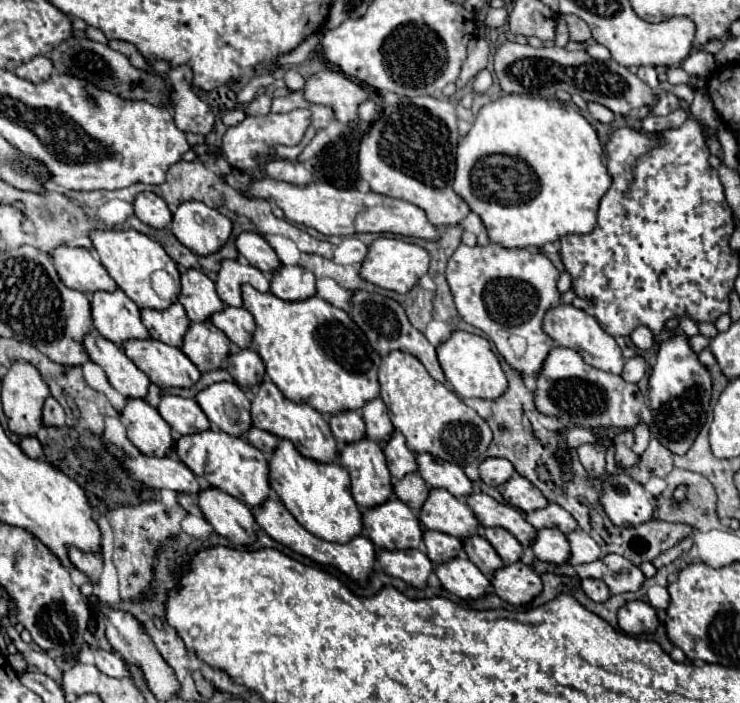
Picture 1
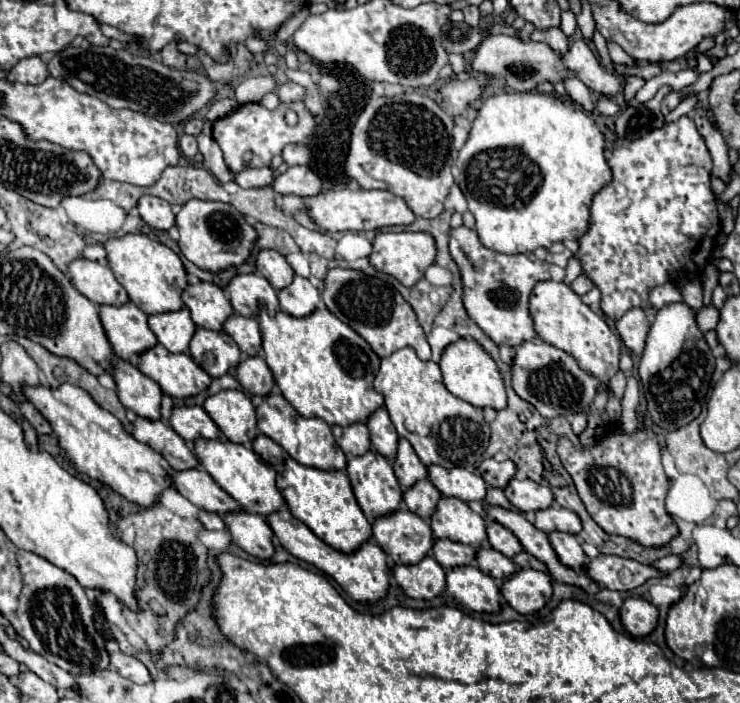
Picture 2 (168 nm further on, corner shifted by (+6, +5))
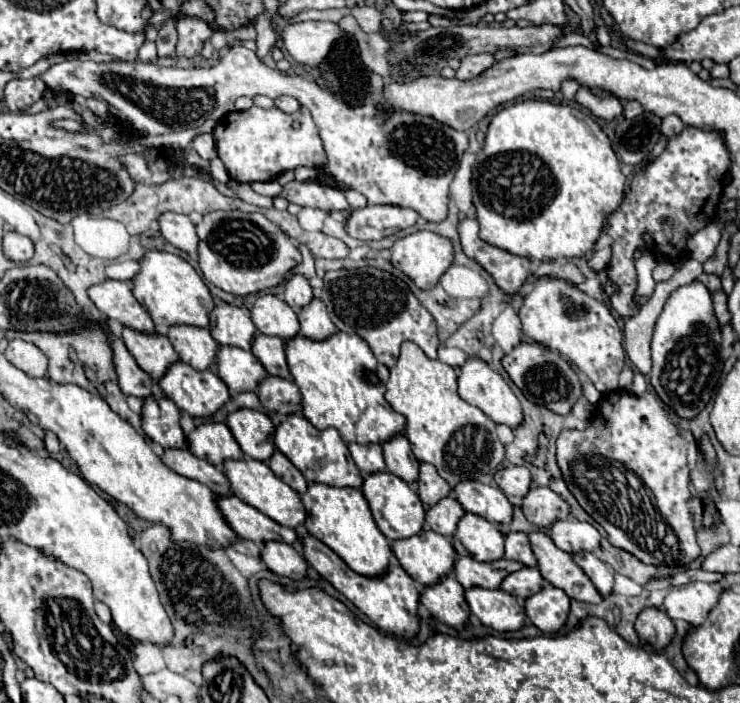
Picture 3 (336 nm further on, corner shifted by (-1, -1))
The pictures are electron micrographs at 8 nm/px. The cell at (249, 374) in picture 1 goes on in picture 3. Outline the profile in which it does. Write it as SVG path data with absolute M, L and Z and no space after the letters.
M267 374L259 382L255 392L259 396L259 402L271 412L279 412L285 416L299 408L301 394L297 394L297 384L291 378Z

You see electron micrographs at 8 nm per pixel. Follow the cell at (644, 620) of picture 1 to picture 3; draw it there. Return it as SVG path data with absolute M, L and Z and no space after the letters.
M659 608L641 610L635 620L635 630L637 630L639 642L655 650L663 650L675 634L675 626L671 618Z

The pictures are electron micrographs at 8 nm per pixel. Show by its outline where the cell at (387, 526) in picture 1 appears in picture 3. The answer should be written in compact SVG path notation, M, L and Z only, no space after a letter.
M433 530L403 540L393 540L391 550L405 572L421 586L431 586L437 578L449 574L455 562L455 550L447 536Z

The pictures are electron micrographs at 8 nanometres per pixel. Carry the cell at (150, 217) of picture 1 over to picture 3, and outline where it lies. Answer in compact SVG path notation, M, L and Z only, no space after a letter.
M165 212L157 218L161 234L165 236L165 240L169 244L173 244L175 248L183 250L183 252L195 252L197 250L197 234L195 234L195 226L193 222L185 216L185 214L177 214L177 212Z

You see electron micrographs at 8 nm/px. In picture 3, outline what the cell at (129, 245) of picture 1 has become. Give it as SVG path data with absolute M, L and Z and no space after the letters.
M149 250L139 260L141 268L133 282L133 296L149 312L157 330L189 324L189 326L209 326L209 310L213 310L213 298L195 268L177 254Z

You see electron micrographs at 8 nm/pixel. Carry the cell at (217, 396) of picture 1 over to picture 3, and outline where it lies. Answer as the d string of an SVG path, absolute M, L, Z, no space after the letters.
M239 408L227 416L227 426L247 456L267 462L275 452L273 422L267 414L259 410Z

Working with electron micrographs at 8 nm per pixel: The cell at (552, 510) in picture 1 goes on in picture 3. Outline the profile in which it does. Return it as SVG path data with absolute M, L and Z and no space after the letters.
M575 518L557 520L549 528L549 536L555 542L555 546L559 546L569 554L577 550L593 552L595 548L599 548L599 540L601 540L599 532L589 522L579 522Z

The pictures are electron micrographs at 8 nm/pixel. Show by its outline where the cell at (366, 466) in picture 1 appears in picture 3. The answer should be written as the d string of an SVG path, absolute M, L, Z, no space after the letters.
M375 472L375 474L365 476L361 490L369 502L369 508L373 512L373 518L379 530L389 540L409 538L421 530L423 520L425 520L425 508L423 508L423 502L417 498L415 490L411 490L411 486L405 480L401 480L399 476L391 472Z

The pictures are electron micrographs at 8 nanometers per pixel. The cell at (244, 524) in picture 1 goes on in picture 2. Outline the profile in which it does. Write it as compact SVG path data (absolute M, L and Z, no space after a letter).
M232 512L222 518L236 546L260 560L270 560L274 556L274 532L262 516L250 512Z

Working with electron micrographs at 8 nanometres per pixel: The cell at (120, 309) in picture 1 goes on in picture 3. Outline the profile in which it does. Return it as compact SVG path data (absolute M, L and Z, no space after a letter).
M123 326L121 338L135 362L139 364L139 368L155 380L159 380L165 374L165 370L179 360L177 352L173 350L173 344L163 334L139 332Z

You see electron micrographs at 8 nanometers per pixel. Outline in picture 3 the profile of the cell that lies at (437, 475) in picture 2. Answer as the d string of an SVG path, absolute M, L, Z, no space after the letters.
M465 480L453 488L453 496L459 500L459 504L467 512L479 514L493 524L511 522L513 506L505 498L505 494L493 484L481 484L477 480Z

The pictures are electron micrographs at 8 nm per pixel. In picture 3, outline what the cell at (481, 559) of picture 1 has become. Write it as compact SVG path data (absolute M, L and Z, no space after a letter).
M523 568L517 572L511 572L507 578L503 578L501 588L509 590L509 594L525 600L529 594L535 594L541 588L541 574L537 568Z

